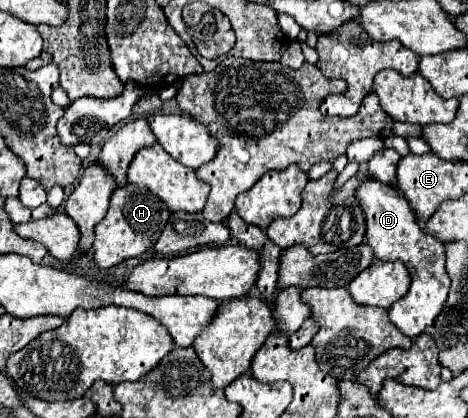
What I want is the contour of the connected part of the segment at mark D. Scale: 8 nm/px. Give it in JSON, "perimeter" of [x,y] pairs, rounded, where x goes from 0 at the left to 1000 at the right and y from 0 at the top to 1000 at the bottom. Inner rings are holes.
{"perimeter":[[[788,428],[771,438],[771,452],[763,452],[763,471],[780,500],[784,524],[780,577],[797,591],[806,620],[857,624],[874,644],[878,691],[861,715],[840,725],[840,734],[831,739],[831,758],[857,797],[887,811],[908,792],[908,782],[925,778],[929,758],[947,744],[959,701],[959,658],[951,653],[951,591],[942,577],[934,581],[929,567],[917,567],[900,553],[882,500],[844,447]]]}

